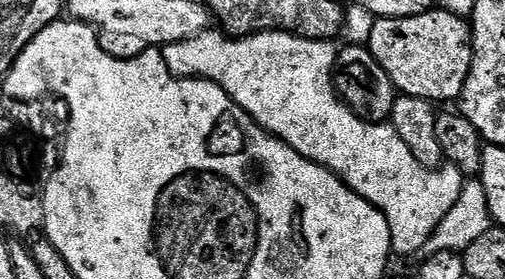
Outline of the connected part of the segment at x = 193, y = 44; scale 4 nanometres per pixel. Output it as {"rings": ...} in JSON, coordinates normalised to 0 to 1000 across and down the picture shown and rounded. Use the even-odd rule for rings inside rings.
{"rings":[[[410,104],[372,147],[333,154],[319,172],[325,233],[333,233],[347,283],[418,283],[436,305],[436,319],[444,319],[444,333],[451,333],[451,348],[459,348],[459,362],[467,362],[467,376],[489,398],[525,470],[560,498],[606,570],[659,613],[685,667],[756,760],[768,792],[772,878],[782,918],[834,903],[859,846],[871,792],[887,778],[887,749],[903,735],[919,652],[915,616],[889,591],[877,595],[877,613],[850,613],[820,559],[826,556],[822,530],[796,502],[778,448],[770,437],[727,441],[671,355],[661,323],[665,168],[659,151],[596,140],[568,111],[513,111],[485,133],[450,133],[438,108],[424,108]]]}

